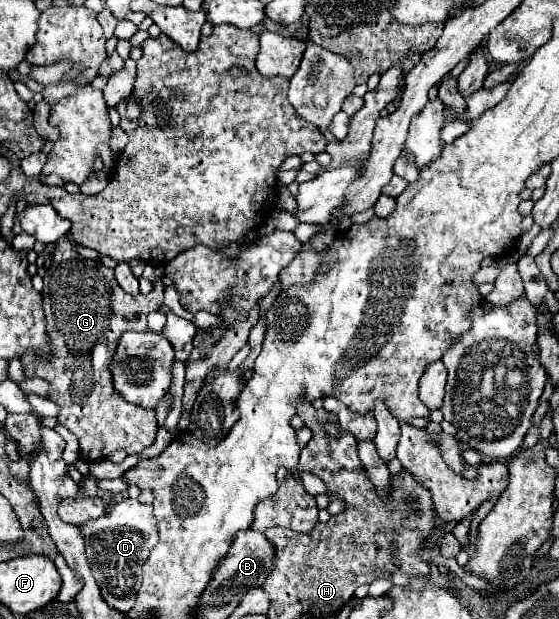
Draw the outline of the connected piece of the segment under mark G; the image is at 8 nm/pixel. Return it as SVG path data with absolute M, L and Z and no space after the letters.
M61 237L55 245L55 251L51 255L51 267L47 269L45 277L43 277L43 311L47 317L47 325L49 325L49 337L51 337L51 347L49 347L49 363L37 363L37 359L33 359L33 355L25 355L25 359L21 359L23 369L27 373L27 377L43 377L45 381L49 381L51 391L49 391L49 399L55 401L59 405L59 415L57 421L59 425L67 427L71 433L77 435L79 439L79 449L81 449L81 459L85 461L101 461L105 457L109 457L115 449L125 449L127 453L141 453L143 449L147 449L149 445L153 445L155 441L155 433L157 433L157 419L153 409L143 409L137 405L127 403L125 399L121 399L121 395L117 395L117 391L113 389L113 381L111 381L111 373L109 373L109 363L113 357L113 347L117 347L117 341L121 339L123 331L145 331L147 329L147 313L157 311L163 305L163 277L157 277L157 281L153 283L153 289L143 295L129 295L125 293L119 283L115 281L113 269L107 269L101 261L91 261L81 257L75 251L75 245L71 239Z

